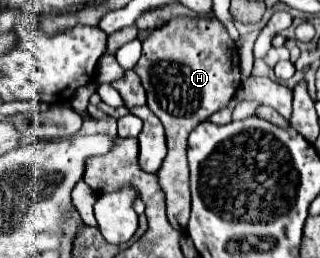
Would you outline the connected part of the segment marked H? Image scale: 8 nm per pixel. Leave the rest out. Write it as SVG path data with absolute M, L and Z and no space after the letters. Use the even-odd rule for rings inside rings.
M173 18L163 28L155 28L143 42L143 54L135 66L147 92L147 106L161 120L167 138L167 156L157 170L159 188L165 194L167 220L179 232L189 220L189 168L187 168L187 136L213 112L221 110L235 96L241 76L239 58L233 38L217 18Z

